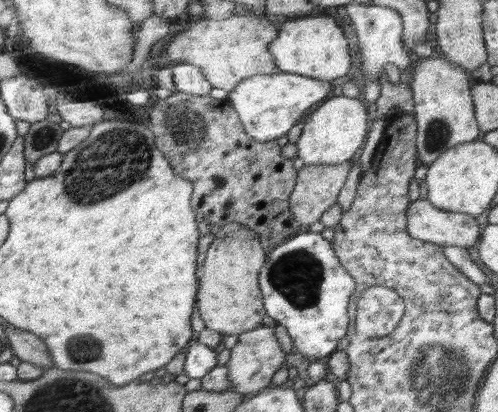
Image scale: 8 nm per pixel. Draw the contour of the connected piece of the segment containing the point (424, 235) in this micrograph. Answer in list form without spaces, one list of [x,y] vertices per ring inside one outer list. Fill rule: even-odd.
[[[417,199],[408,206],[408,233],[418,240],[444,246],[466,247],[473,246],[481,238],[482,229],[478,227],[476,217],[461,212],[450,212],[438,208],[428,199]]]

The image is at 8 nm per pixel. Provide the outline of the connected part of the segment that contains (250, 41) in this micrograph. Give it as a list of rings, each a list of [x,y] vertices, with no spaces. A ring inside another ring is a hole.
[[[267,15],[232,16],[226,20],[213,20],[203,17],[195,20],[193,26],[187,31],[179,33],[168,46],[165,53],[172,64],[190,63],[203,69],[204,75],[216,88],[224,88],[232,93],[239,88],[242,78],[250,78],[254,74],[278,74],[278,68],[272,54],[269,52],[269,45],[278,37],[276,28],[268,22]]]

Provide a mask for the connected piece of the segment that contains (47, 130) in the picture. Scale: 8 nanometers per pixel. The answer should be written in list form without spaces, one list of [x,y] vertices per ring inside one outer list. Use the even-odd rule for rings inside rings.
[[[41,120],[31,126],[31,130],[24,137],[27,140],[27,161],[36,164],[46,156],[59,152],[59,144],[65,135],[62,124],[52,120]]]

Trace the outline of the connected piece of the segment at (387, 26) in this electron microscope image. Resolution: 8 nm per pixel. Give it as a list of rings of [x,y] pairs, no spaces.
[[[352,3],[346,6],[346,12],[356,27],[358,48],[362,55],[360,58],[362,72],[368,81],[370,79],[374,79],[374,81],[378,81],[378,78],[384,79],[386,64],[396,64],[400,71],[414,64],[414,56],[402,48],[403,21],[397,11],[387,6]]]

